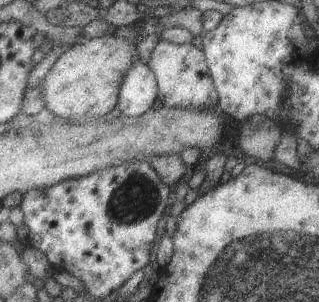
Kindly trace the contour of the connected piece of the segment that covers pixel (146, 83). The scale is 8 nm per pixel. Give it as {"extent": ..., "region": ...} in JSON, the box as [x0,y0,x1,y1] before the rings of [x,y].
{"extent":[117,59,157,116],"region":[[[135,59],[119,86],[117,109],[124,116],[143,115],[157,97],[155,76],[141,59]]]}

